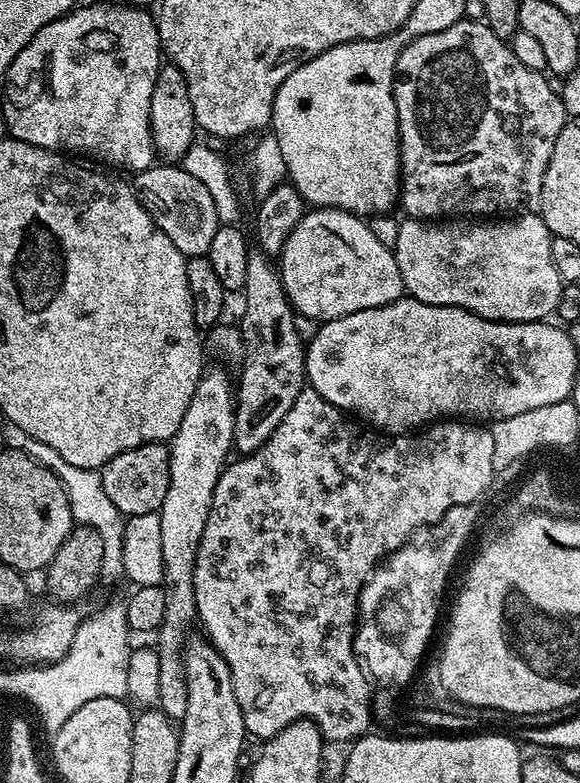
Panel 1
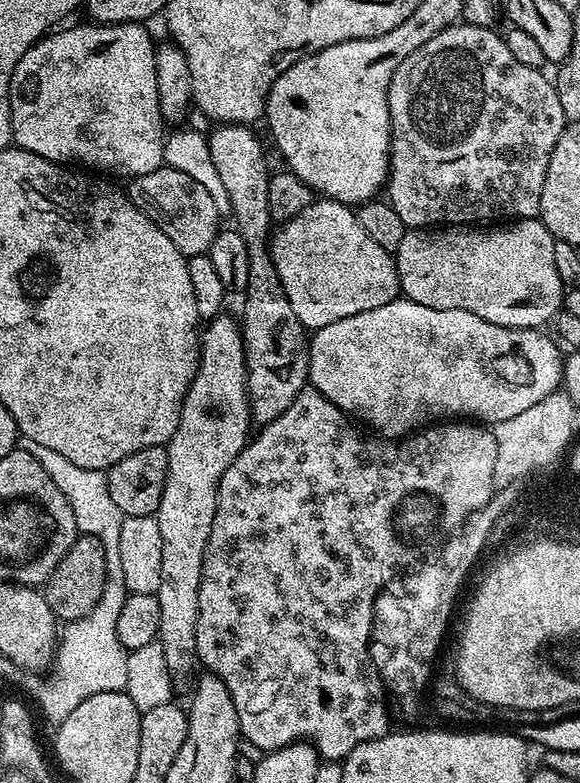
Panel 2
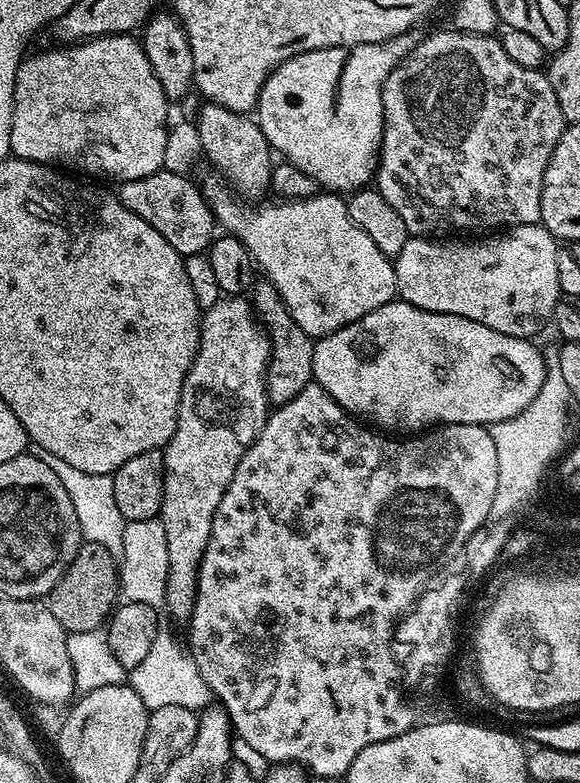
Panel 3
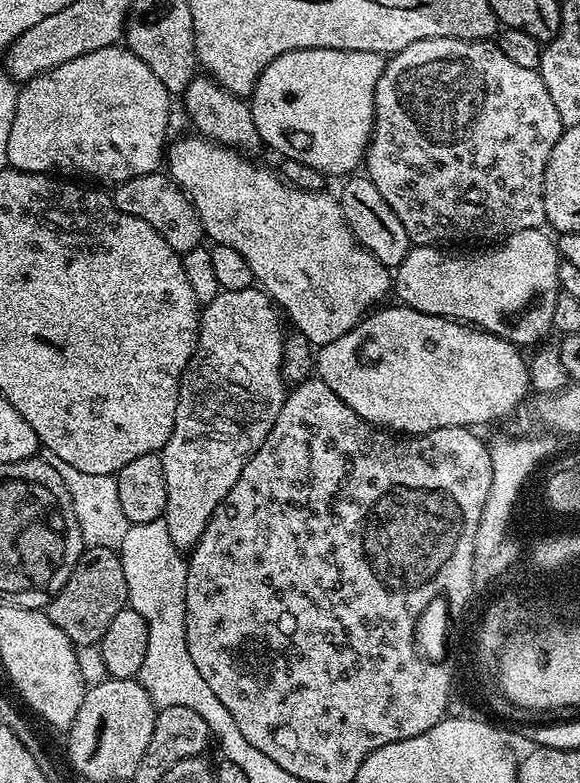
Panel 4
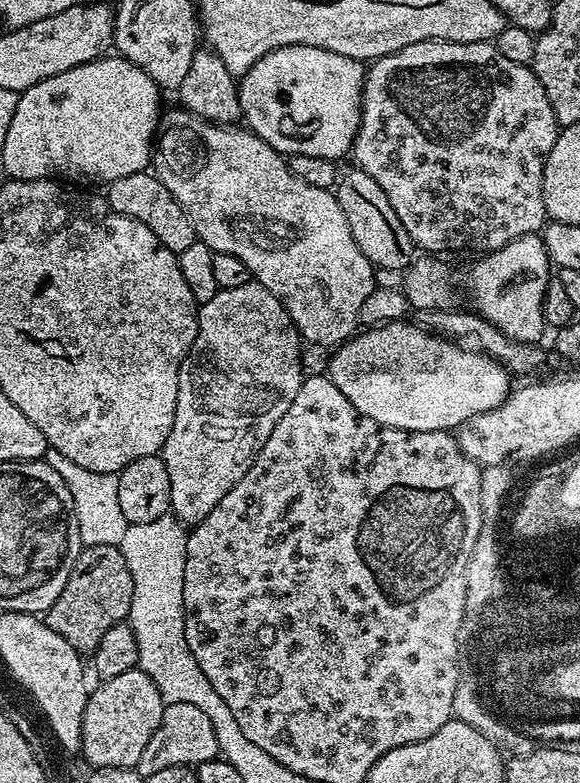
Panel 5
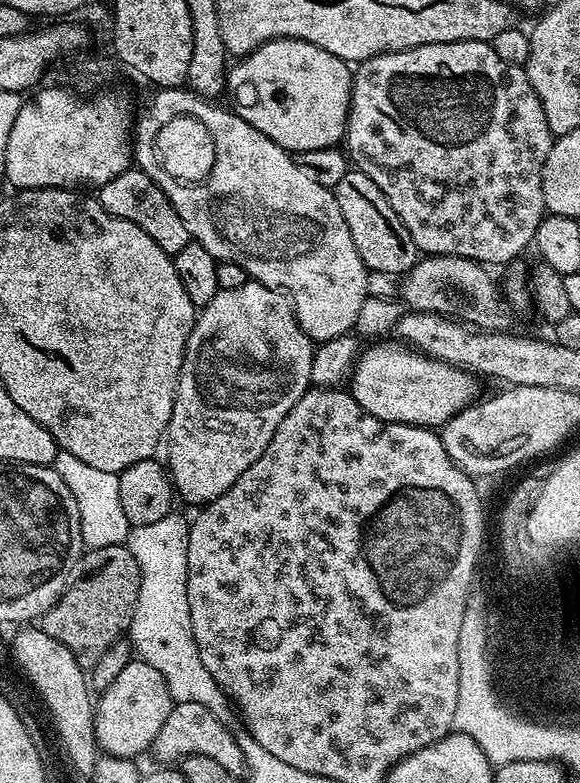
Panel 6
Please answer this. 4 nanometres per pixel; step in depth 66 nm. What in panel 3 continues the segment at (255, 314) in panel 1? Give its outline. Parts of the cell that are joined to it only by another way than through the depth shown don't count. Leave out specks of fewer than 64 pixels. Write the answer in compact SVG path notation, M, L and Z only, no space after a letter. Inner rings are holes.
M207 102L201 103L200 113L194 117L198 130L201 153L222 173L237 196L248 202L260 202L269 195L272 187L272 166L274 153L268 144L266 134L262 134L260 125L251 115L234 110L226 110L226 106L218 106ZM260 278L253 283L250 289L250 303L257 320L260 321L260 325L266 329L268 334L272 355L268 357L268 369L264 375L264 381L266 382L269 401L273 405L279 406L290 402L290 398L294 398L294 394L298 394L298 390L302 390L307 384L313 383L312 359L314 358L314 340L313 337L306 334L306 330L302 330L302 326L298 326L298 322L294 322L290 310L284 305L284 299L280 297L278 290L268 279Z

